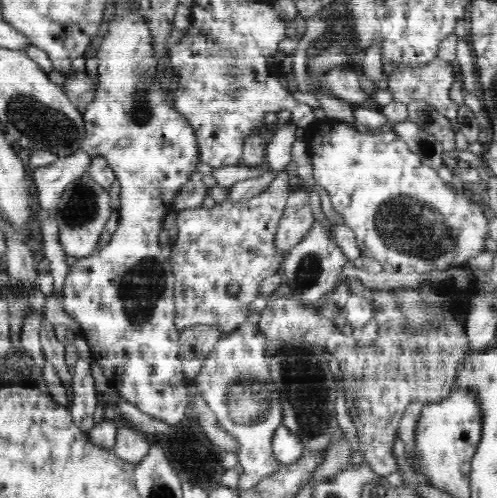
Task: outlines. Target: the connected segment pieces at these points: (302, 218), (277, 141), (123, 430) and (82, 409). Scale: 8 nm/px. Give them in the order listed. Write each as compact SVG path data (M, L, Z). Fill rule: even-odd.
M303 186L292 191L277 229L276 244L279 252L286 256L294 246L300 244L312 230L314 221L310 209L309 189Z
M293 122L284 123L284 126L276 131L271 142L266 146L268 171L274 171L274 174L282 172L292 158L292 144L296 140L297 126Z
M124 424L118 428L113 450L122 460L138 462L148 454L151 444L149 436Z
M79 360L72 372L72 403L69 405L76 425L88 434L95 425L94 409L98 403L89 360Z

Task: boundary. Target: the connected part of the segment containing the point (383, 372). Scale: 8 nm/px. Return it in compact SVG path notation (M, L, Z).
M371 290L370 294L379 326L372 344L358 345L353 334L346 336L334 324L318 322L317 309L293 298L269 300L260 316L260 328L268 332L271 341L320 342L326 348L323 352L336 356L342 371L347 411L357 430L359 451L375 475L384 481L397 470L393 446L404 411L412 401L420 401L424 406L437 403L451 393L459 358L468 350L468 335L464 325L456 324L452 317L437 327L412 333L404 327L407 319L397 304L394 290Z

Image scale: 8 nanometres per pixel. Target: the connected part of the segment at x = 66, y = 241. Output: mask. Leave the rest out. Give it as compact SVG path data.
M84 174L76 182L69 184L59 200L56 215L58 236L60 237L60 245L64 248L64 253L78 260L95 253L100 236L104 232L104 227L108 222L108 218L110 218L110 214L112 214L112 210L108 191L91 180L88 174Z

